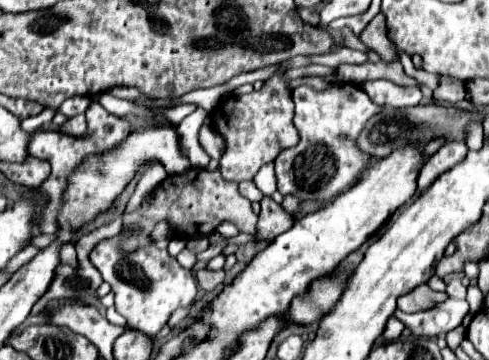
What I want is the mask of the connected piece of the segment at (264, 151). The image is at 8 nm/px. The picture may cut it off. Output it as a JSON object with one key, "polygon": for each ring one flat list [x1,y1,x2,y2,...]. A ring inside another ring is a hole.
{"polygon":[[283,71,275,73,265,81,261,91,249,95,233,97,217,109,215,129,225,137,225,155,219,161,219,171,229,181,247,181,257,175,257,171,273,161,281,149,297,145,297,129,293,127,293,101]]}

